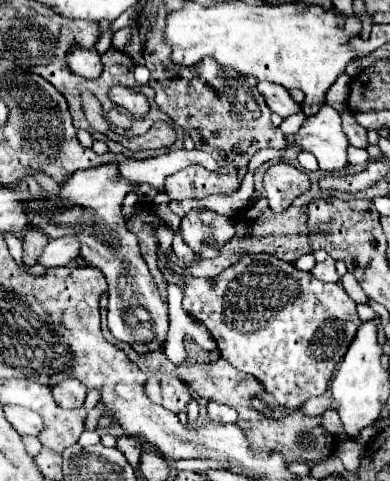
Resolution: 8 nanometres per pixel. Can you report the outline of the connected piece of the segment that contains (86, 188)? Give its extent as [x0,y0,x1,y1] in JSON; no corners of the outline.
[26,162,168,348]

